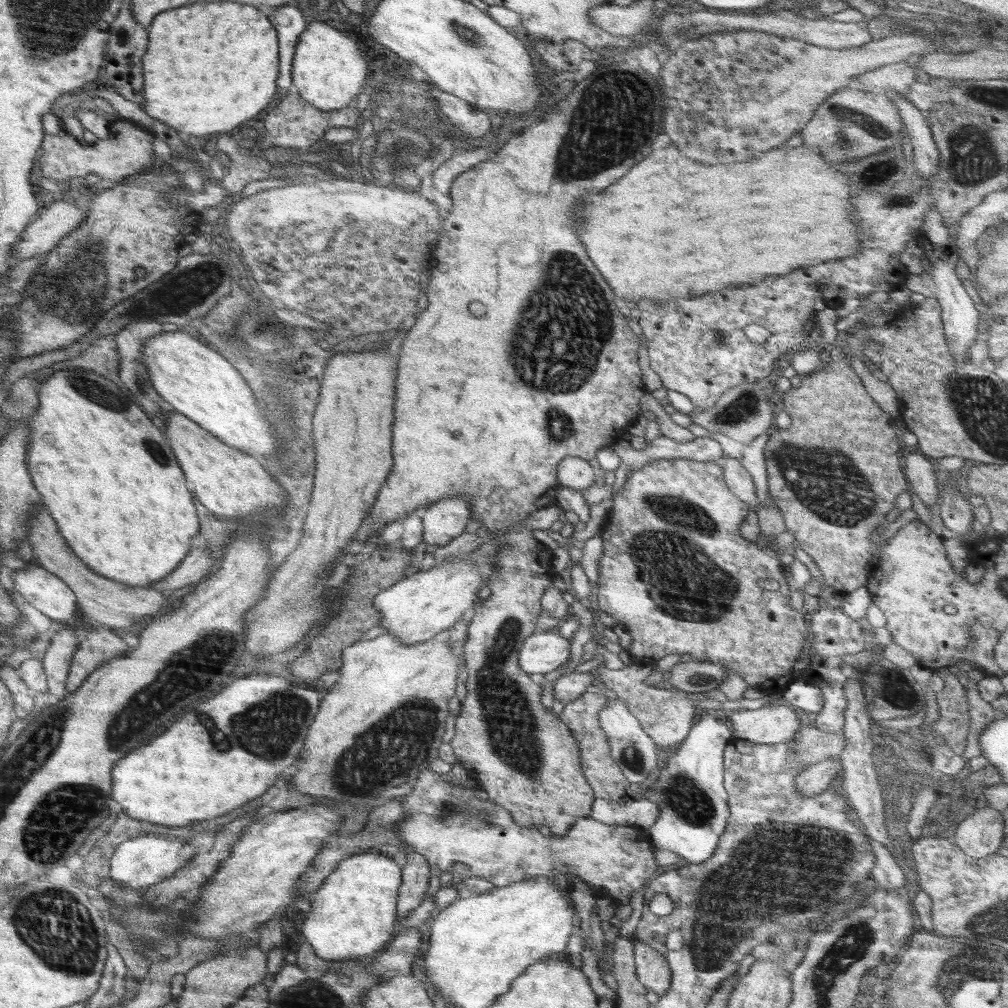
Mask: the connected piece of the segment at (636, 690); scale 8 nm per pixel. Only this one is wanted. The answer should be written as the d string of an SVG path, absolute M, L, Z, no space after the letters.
M637 661L619 670L611 670L605 665L596 666L592 671L596 682L606 686L608 693L621 698L626 704L626 708L632 712L634 718L659 746L672 746L680 744L690 732L693 725L694 714L698 713L696 703L698 700L682 695L680 692L672 693L664 688L648 686L644 680L652 673L654 664L644 664Z

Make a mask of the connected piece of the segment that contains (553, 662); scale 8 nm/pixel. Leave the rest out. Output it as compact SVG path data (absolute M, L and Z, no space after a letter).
M556 629L536 633L524 640L517 658L518 666L528 674L552 672L569 660L571 642L562 638Z

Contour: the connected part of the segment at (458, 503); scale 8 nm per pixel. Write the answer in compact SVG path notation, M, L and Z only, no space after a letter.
M455 496L426 507L422 514L425 544L441 547L466 532L466 524L471 519L469 504L464 504L463 498L460 500Z

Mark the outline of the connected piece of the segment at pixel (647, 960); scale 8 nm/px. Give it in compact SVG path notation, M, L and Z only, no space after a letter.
M646 943L633 946L635 969L639 981L648 989L662 996L670 988L671 968L660 952Z

